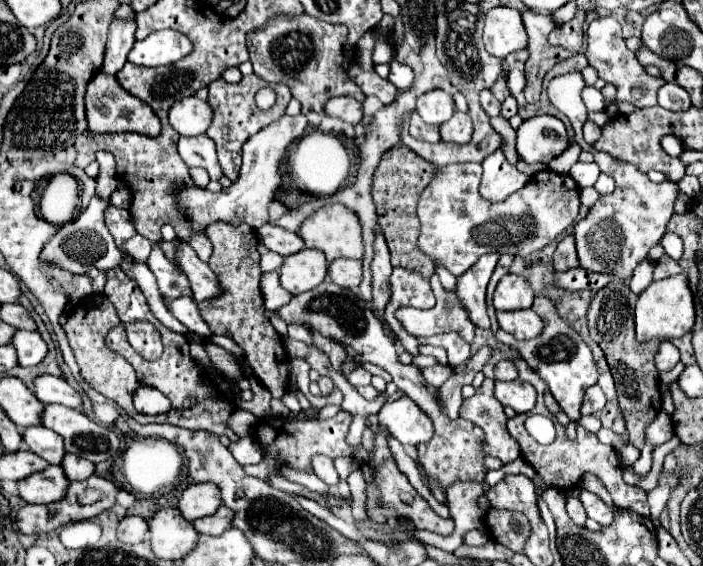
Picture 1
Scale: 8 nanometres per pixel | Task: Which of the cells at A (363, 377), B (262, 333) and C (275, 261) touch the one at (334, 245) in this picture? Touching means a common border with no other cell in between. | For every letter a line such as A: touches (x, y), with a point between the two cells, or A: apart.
A: apart
B: apart
C: apart

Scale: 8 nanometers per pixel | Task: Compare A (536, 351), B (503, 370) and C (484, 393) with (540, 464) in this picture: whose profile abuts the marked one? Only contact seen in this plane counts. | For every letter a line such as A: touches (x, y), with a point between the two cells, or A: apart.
A: touches (534, 371)
B: touches (517, 369)
C: touches (512, 438)

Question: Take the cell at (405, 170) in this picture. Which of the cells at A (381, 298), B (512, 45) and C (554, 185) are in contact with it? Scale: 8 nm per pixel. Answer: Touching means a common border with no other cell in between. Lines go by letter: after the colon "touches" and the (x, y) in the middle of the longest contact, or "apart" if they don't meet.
A: touches (388, 248)
B: apart
C: touches (419, 221)

